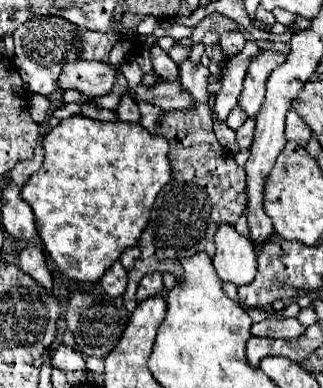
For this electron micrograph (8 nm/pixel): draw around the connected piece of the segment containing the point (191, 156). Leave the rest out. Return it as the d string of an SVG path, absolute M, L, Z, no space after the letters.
M184 61L180 65L178 83L190 93L192 107L170 111L162 117L158 133L168 137L168 159L174 165L174 171L172 181L168 181L168 185L162 189L162 195L158 195L150 223L138 241L142 257L128 271L128 289L124 293L124 307L128 313L132 313L138 307L136 289L146 273L174 271L174 275L180 277L180 257L190 257L200 251L212 257L216 251L214 233L218 231L218 227L224 223L234 225L246 209L246 173L212 133L212 115L208 107L208 75L208 67Z

